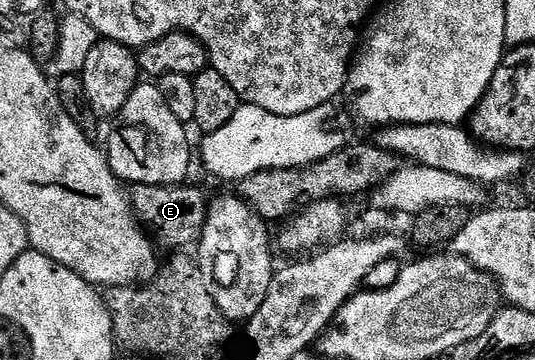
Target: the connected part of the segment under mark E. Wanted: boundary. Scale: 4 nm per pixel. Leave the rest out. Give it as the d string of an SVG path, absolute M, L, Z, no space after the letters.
M192 183L182 185L131 185L129 204L142 228L160 246L168 245L171 251L183 251L186 245L194 246L202 235L206 223L209 197Z

